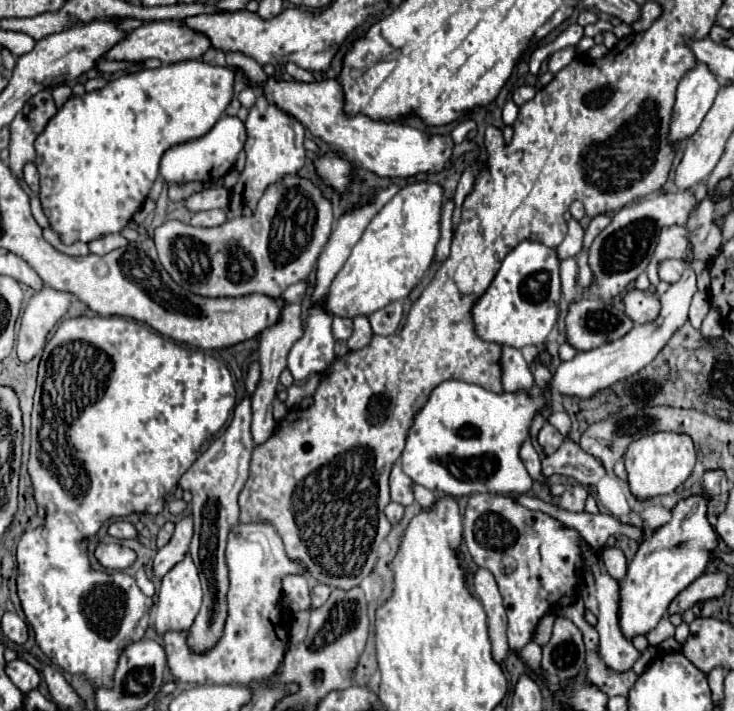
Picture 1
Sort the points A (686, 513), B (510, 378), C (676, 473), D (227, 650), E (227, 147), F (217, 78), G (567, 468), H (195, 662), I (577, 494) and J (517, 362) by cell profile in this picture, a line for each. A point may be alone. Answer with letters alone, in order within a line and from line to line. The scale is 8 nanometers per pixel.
A
B J
C
D H
E
F
G
I

